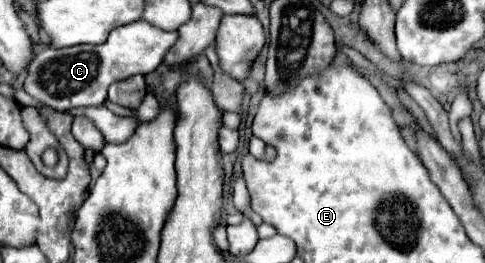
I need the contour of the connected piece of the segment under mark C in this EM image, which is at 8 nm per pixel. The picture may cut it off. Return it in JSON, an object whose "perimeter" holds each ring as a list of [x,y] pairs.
{"perimeter":[[[137,20],[135,24],[125,24],[123,28],[115,28],[105,44],[79,44],[75,48],[41,48],[41,52],[33,58],[33,62],[27,68],[25,78],[25,92],[37,98],[41,104],[53,108],[53,110],[71,110],[79,106],[99,106],[107,100],[107,88],[113,82],[125,80],[135,74],[149,74],[159,68],[163,62],[163,56],[167,50],[177,42],[179,32],[163,32],[161,28],[155,28],[147,24],[145,20]]]}

